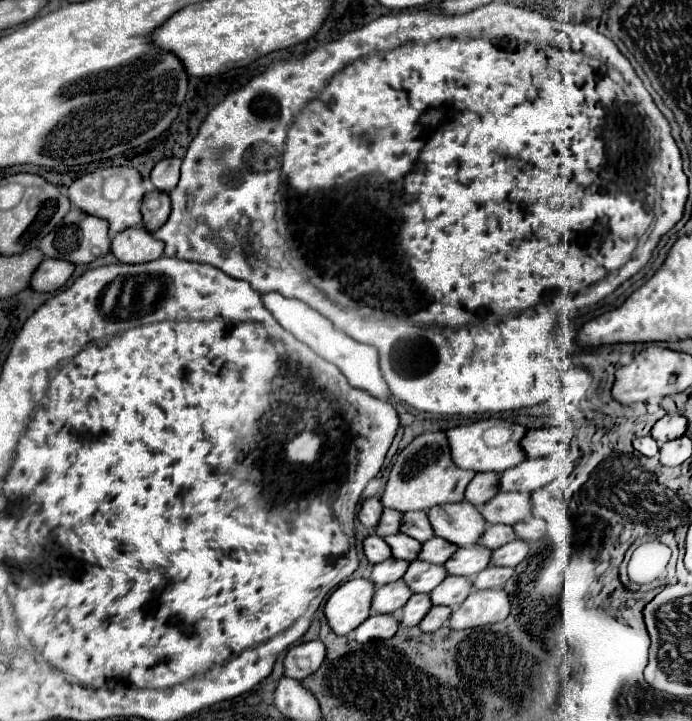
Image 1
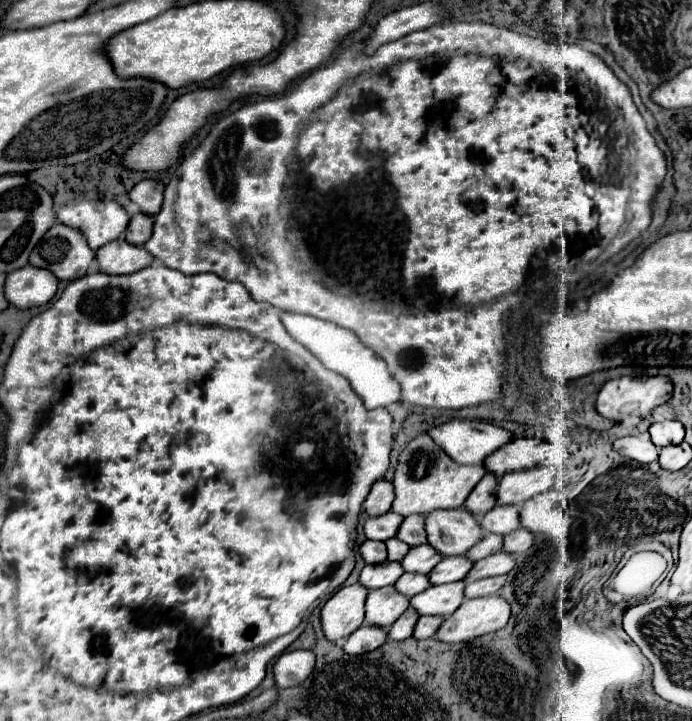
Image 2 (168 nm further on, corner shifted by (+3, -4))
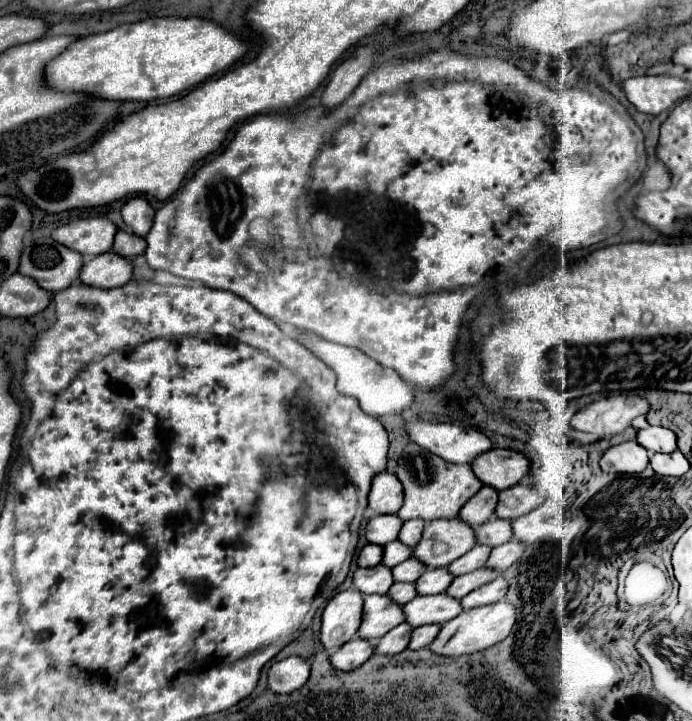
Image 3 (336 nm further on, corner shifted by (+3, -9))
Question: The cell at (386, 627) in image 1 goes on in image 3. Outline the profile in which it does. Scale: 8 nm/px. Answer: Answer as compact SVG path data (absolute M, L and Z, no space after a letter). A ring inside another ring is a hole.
M352 638L350 642L346 642L340 650L336 650L332 656L330 656L330 662L336 670L354 670L358 668L360 664L364 664L374 652L374 646L368 642L368 640L362 640L362 638Z

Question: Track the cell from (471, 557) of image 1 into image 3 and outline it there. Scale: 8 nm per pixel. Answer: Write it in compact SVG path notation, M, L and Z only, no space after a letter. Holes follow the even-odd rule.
M428 568L420 576L420 580L416 580L416 592L420 596L440 594L440 592L446 592L446 588L450 586L452 580L454 580L454 576L446 568Z

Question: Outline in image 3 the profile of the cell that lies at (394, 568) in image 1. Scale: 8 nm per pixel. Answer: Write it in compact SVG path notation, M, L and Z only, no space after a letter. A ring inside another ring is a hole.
M382 564L374 568L358 568L354 572L354 588L362 594L386 594L392 584L392 572Z

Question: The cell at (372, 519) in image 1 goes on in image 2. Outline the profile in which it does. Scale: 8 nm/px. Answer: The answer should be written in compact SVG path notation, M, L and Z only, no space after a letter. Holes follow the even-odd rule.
M380 479L372 485L372 491L370 495L366 497L366 501L362 503L364 511L370 515L370 517L378 517L386 511L390 511L390 505L392 505L392 499L394 499L394 489L392 489L392 483Z

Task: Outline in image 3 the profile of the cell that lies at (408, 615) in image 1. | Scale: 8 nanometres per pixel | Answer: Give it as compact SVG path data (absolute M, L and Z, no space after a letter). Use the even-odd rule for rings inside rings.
M402 622L376 642L374 652L376 654L390 654L390 656L400 654L402 650L406 650L406 646L410 642L410 634L412 634L412 628L406 622Z

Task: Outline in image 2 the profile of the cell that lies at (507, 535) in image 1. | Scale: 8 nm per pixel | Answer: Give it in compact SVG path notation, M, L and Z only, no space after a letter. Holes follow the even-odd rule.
M488 533L488 535L484 535L482 541L478 541L478 543L466 553L466 557L472 559L472 561L480 561L480 559L492 555L492 553L498 553L498 551L502 551L502 541L504 541L504 537L494 535L494 533Z

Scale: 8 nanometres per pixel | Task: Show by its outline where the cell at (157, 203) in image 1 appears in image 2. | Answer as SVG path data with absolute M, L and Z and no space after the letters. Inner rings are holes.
M136 213L130 219L126 239L132 245L144 245L152 237L152 229L154 229L154 217L144 215L144 213Z

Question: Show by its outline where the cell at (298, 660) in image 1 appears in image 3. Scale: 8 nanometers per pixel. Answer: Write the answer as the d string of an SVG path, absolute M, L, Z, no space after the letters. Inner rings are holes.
M290 656L274 662L268 670L268 688L274 694L288 694L304 686L310 674L310 664L300 656Z

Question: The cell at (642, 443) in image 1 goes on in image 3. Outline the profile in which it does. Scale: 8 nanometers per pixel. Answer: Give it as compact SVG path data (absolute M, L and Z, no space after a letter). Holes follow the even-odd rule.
M622 442L618 446L610 446L600 458L600 468L604 472L618 474L640 474L650 462L648 450L644 450L638 442Z

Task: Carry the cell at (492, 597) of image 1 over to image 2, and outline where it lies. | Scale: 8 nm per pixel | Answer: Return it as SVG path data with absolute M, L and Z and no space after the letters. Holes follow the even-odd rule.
M500 595L464 599L464 603L444 619L436 637L446 643L470 641L474 637L494 633L508 623L510 605Z

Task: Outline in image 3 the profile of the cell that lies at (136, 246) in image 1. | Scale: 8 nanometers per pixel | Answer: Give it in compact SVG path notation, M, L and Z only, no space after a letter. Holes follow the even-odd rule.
M106 252L84 262L80 270L80 282L96 288L118 288L130 282L130 278L132 278L130 260L124 260L114 252Z

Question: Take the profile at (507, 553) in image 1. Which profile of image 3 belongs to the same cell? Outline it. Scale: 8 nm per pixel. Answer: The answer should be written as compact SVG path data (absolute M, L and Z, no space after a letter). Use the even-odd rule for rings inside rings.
M478 568L478 570L474 570L474 572L464 574L464 576L456 576L456 578L452 580L452 584L448 586L446 594L452 596L452 598L456 598L456 600L460 600L460 598L464 598L468 592L472 592L472 590L488 584L490 580L494 580L496 576L498 576L498 574L496 574L494 570Z

